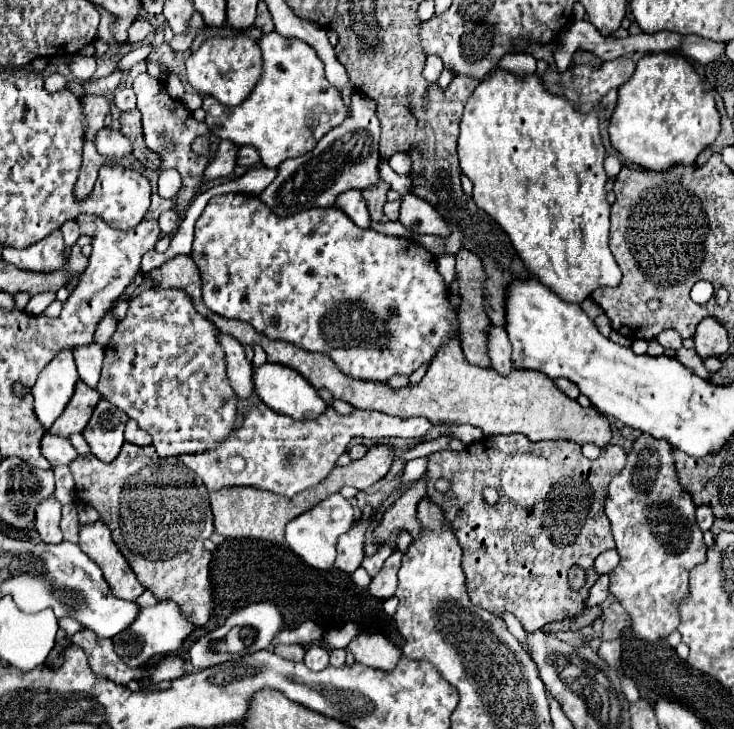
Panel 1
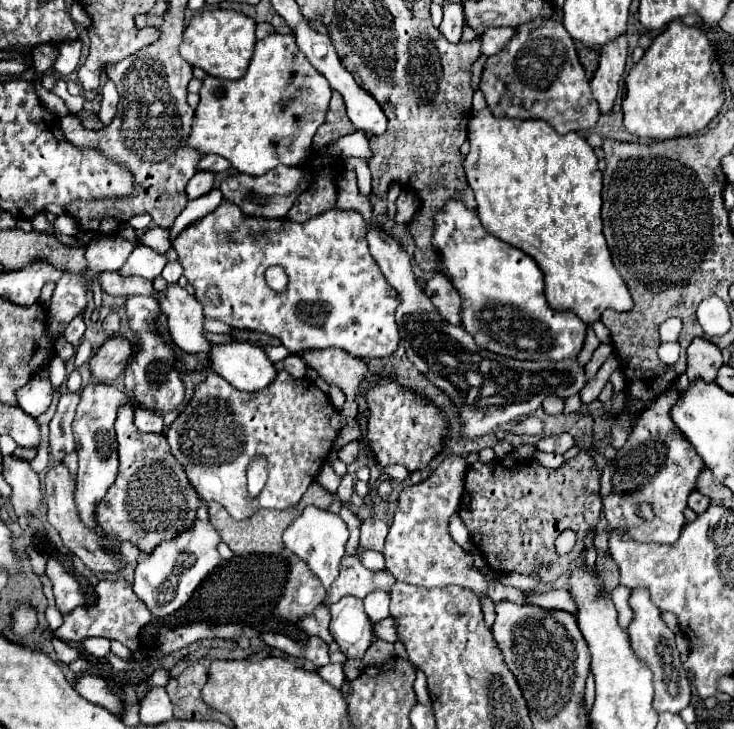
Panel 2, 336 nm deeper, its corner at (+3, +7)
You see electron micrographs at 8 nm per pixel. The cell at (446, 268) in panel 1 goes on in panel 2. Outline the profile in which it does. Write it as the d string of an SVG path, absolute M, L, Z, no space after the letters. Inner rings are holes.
M435 274L425 288L425 294L431 298L433 306L439 310L439 314L455 324L455 326L463 326L461 320L461 296L455 290L455 286L451 284L451 280L443 274Z

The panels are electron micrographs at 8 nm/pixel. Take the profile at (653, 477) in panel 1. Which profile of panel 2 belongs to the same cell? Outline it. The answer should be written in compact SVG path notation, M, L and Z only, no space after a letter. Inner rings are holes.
M673 386L667 392L659 394L649 404L649 408L645 408L639 414L627 442L617 450L617 456L613 460L609 460L607 466L603 468L601 490L599 490L601 500L603 500L603 514L609 524L609 532L617 532L621 538L629 536L631 540L645 542L645 544L651 544L651 542L653 544L675 544L681 536L681 530L685 526L683 510L687 508L687 496L695 490L697 474L703 468L703 460L695 452L695 448L691 448L691 444L687 444L685 436L679 436L675 424L671 424L669 410L677 398L679 398L679 394L675 394ZM643 504L647 504L653 510L653 518L647 520L641 516Z

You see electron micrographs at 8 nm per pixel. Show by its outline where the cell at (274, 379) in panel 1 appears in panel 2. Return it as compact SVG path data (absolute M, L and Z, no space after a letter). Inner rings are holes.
M231 342L211 348L209 362L219 376L245 392L263 390L277 378L277 368L263 348L247 342Z

